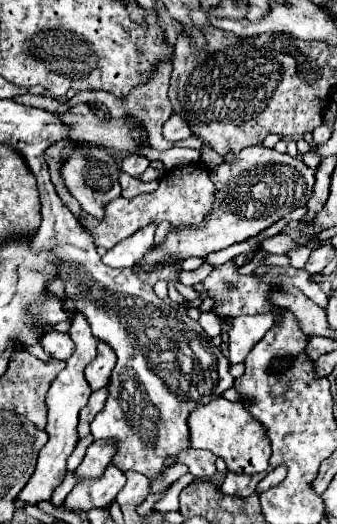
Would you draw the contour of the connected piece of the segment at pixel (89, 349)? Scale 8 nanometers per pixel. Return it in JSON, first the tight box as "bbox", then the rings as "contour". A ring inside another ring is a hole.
{"bbox":[17,313,97,503],"contour":[[[81,313],[75,315],[73,325],[69,329],[69,335],[75,341],[75,353],[73,353],[73,357],[67,359],[67,367],[55,377],[55,381],[51,383],[51,389],[47,393],[47,407],[49,407],[49,415],[47,417],[49,417],[49,421],[47,421],[45,431],[49,435],[49,441],[41,449],[35,473],[31,475],[31,479],[23,487],[23,491],[19,493],[17,503],[19,501],[27,501],[27,503],[49,501],[53,489],[57,485],[61,485],[61,481],[63,481],[67,457],[71,455],[71,451],[75,449],[77,439],[79,439],[77,437],[77,417],[79,417],[79,411],[87,405],[89,395],[91,395],[91,389],[89,389],[89,383],[85,381],[85,373],[83,371],[89,365],[89,361],[93,361],[93,357],[97,357],[97,339],[93,337],[93,333],[89,329],[89,321],[85,321],[85,317],[81,317]]]}

